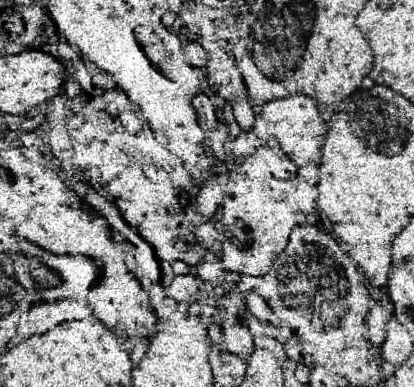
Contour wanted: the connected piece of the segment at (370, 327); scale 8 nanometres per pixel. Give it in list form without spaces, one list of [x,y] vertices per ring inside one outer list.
[[[379,297],[367,315],[365,327],[367,327],[367,337],[373,347],[379,347],[385,337],[387,321],[391,319],[391,309],[393,309],[393,305],[391,305],[389,297]]]

